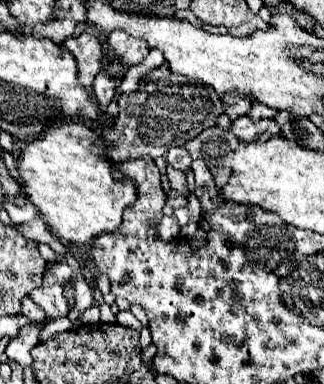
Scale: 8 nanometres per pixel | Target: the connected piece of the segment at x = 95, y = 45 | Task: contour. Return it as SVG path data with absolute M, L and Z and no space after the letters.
M83 33L79 37L67 37L63 47L69 53L73 53L73 57L77 59L79 81L83 85L93 85L95 75L103 69L103 59L105 59L103 43L95 35Z

